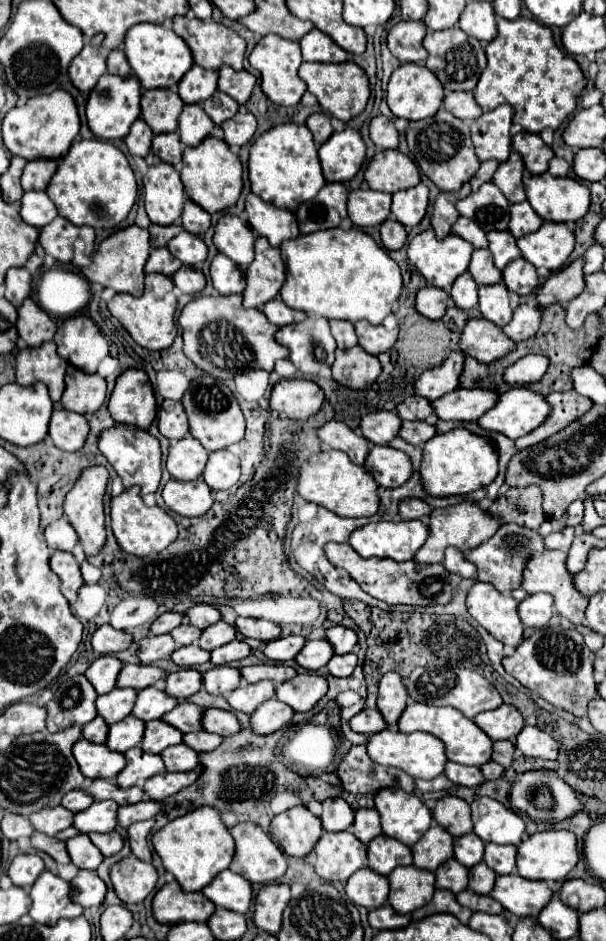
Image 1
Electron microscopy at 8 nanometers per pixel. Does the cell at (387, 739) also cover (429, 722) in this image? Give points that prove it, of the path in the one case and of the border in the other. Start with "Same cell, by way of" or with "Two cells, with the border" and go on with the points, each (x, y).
Two cells, with the border (397, 729), (401, 731), (401, 733), (425, 732), (430, 733), (435, 737), (438, 737), (445, 744), (446, 756), (448, 760)

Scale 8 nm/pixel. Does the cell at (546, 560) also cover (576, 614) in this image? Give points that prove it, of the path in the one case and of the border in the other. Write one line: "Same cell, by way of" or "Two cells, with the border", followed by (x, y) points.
Same cell, by way of (570, 608)

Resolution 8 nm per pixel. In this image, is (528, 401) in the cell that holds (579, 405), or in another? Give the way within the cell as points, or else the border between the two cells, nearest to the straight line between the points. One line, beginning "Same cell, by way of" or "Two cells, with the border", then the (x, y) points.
Two cells, with the border (515, 440), (531, 433), (533, 429), (540, 427), (541, 423), (544, 423), (545, 419), (548, 418), (551, 407), (545, 401), (544, 396)

